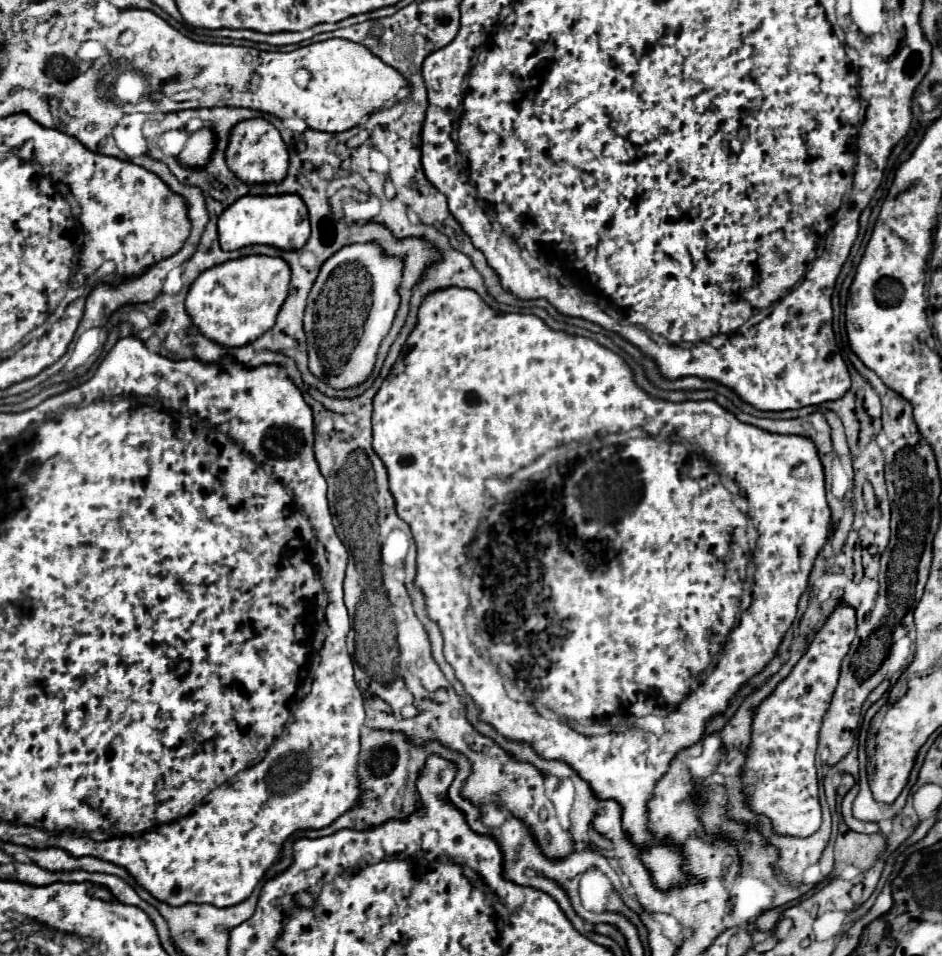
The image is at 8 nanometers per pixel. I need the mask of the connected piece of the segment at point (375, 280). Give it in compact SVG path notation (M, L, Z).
M376 243L342 247L318 273L308 297L304 331L308 337L310 371L336 389L354 387L372 373L380 341L390 331L398 309L402 261L382 255Z

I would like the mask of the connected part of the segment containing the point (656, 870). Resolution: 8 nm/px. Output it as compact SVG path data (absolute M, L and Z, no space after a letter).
M654 845L650 851L642 851L642 859L652 875L652 881L660 889L668 889L672 885L690 881L680 869L682 855L678 853L676 847Z

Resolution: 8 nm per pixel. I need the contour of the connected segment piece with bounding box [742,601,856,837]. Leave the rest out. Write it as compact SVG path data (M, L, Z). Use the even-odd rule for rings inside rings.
M840 601L790 675L778 683L774 693L768 695L754 711L744 769L756 773L756 783L744 783L742 793L746 797L746 807L768 817L778 835L808 837L820 827L818 777L814 765L818 729L832 701L840 663L848 653L854 635L856 611Z

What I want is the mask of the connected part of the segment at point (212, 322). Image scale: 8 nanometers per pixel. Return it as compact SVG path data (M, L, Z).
M248 255L204 271L190 287L186 309L194 325L224 347L242 347L268 331L290 293L290 267L282 257Z

